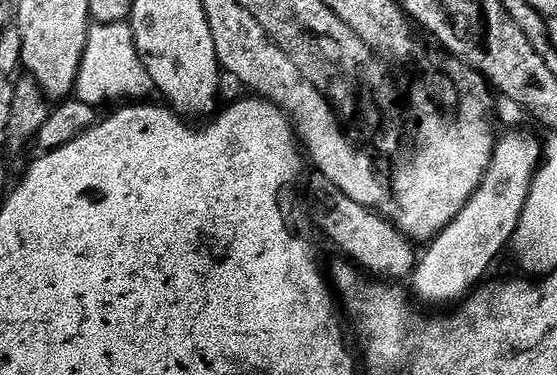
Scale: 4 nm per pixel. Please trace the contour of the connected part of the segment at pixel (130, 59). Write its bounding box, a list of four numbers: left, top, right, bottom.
[74,22,153,108]

